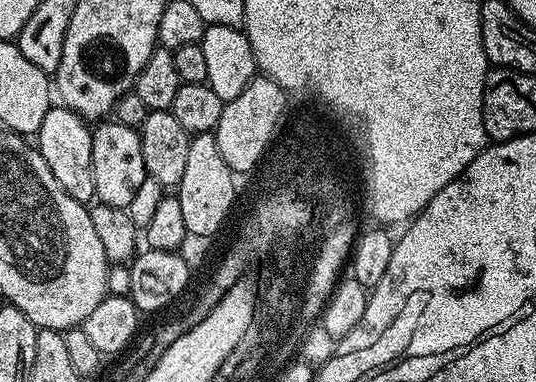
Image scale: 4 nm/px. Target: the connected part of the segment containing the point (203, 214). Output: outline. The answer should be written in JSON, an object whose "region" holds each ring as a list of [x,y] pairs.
{"region":[[[195,133],[190,138],[185,172],[176,186],[176,196],[184,211],[184,227],[191,238],[213,238],[227,224],[236,202],[236,175],[224,163],[213,133]]]}

